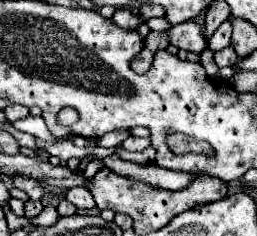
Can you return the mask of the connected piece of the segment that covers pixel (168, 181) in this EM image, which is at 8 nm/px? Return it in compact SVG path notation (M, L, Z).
M111 154L105 158L105 168L115 170L117 174L123 174L127 178L147 182L151 186L165 188L165 190L181 190L193 180L193 174L189 174L189 172L167 170L167 168L157 166L157 164L127 162L127 160L121 160L117 154Z

